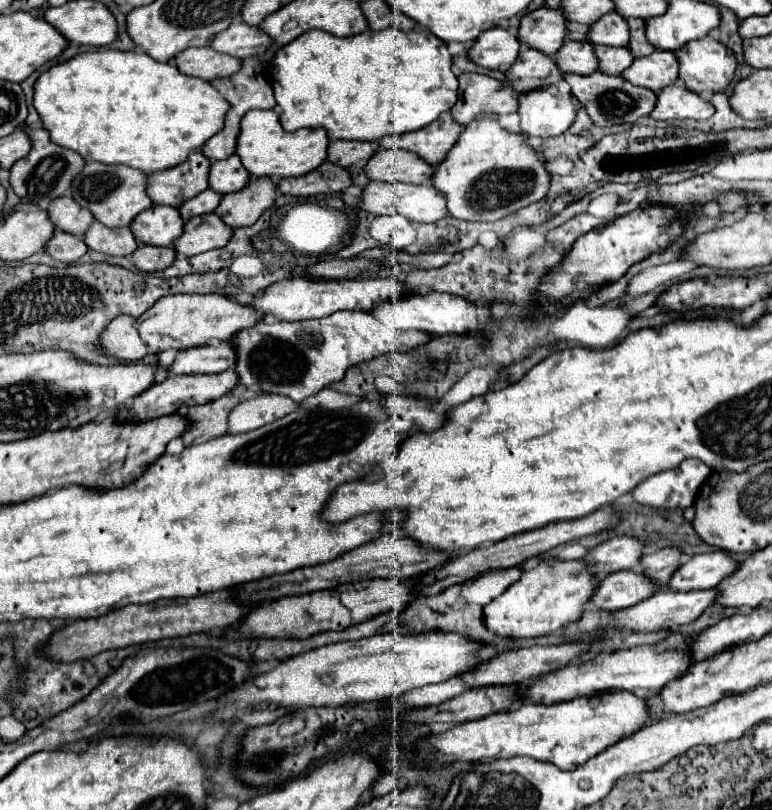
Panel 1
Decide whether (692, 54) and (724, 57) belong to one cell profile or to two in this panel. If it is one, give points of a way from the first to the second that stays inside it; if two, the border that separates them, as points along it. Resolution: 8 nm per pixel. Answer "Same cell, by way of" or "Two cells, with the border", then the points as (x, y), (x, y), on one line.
Same cell, by way of (708, 59)

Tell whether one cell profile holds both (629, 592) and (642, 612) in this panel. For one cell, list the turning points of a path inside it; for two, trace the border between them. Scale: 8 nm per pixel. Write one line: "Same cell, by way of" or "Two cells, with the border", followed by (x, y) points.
Two cells, with the border (602, 610), (613, 612), (632, 607), (643, 599), (648, 599), (659, 589)

